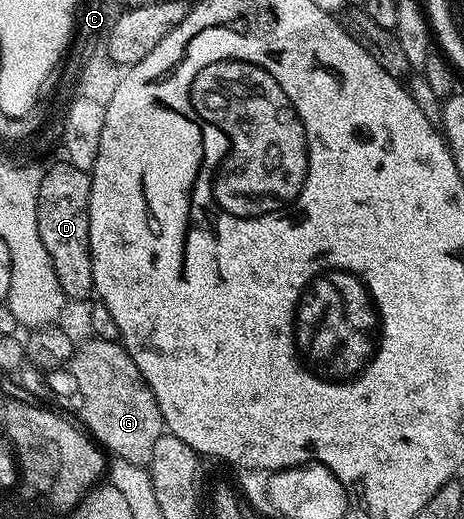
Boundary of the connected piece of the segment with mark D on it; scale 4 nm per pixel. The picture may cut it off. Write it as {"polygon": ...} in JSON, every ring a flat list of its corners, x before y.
{"polygon":[[58,167,51,171,43,186,43,196,38,197,37,225,41,233,41,242,49,252,49,261,53,261,53,273,61,285,67,299,87,299,94,292,93,261,89,245,89,197,91,196,90,174,79,174,71,167]]}

